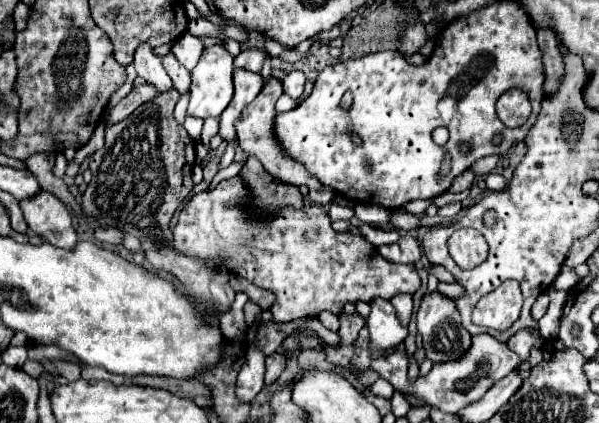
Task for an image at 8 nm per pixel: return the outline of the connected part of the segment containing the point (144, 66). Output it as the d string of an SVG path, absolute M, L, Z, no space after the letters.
M139 45L135 51L135 61L133 61L137 75L141 79L145 79L145 83L153 85L157 89L157 93L163 93L167 89L173 87L171 77L167 75L167 71L161 65L161 57L151 53L149 45Z

